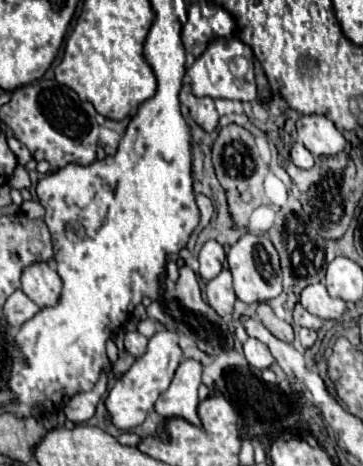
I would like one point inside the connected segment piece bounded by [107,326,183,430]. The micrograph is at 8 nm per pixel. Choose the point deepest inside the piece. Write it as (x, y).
(134, 394)

